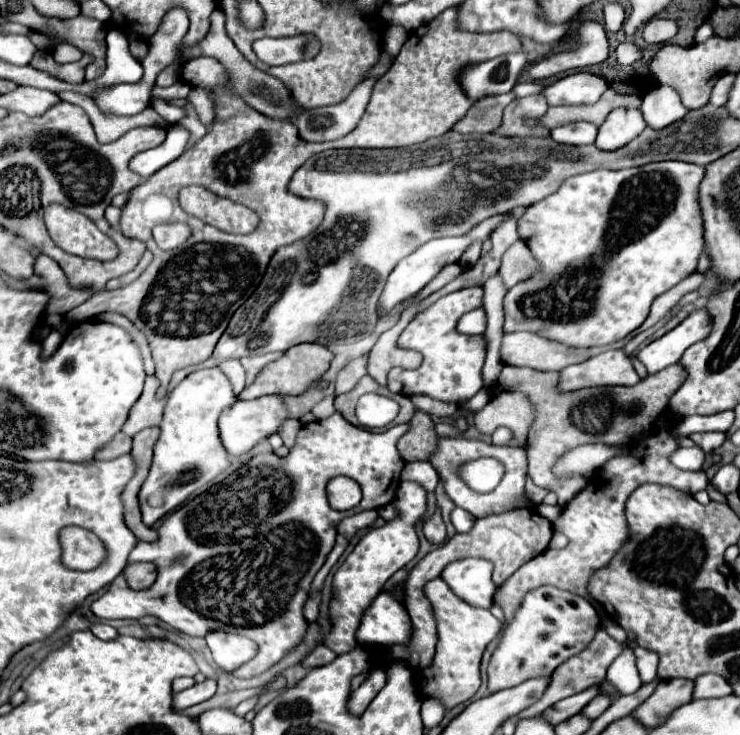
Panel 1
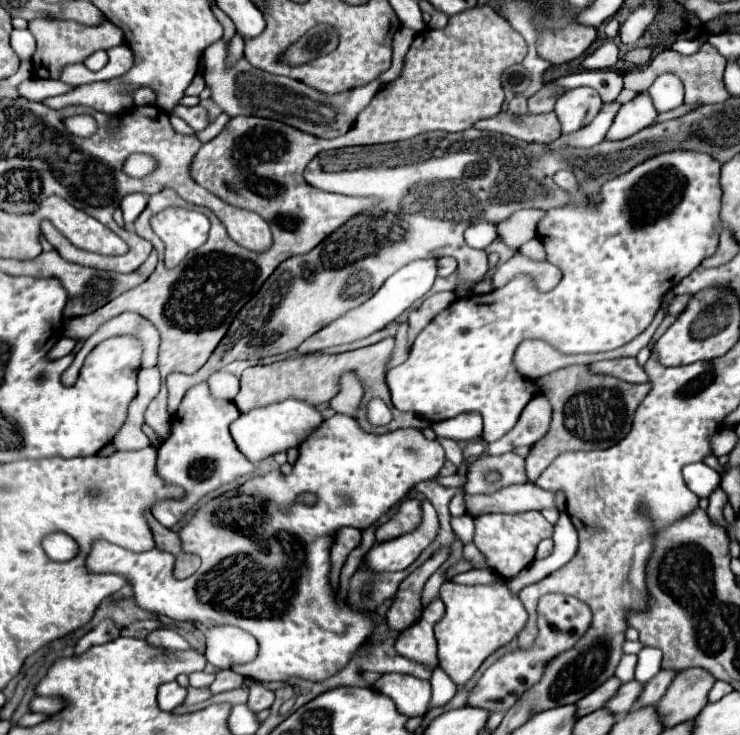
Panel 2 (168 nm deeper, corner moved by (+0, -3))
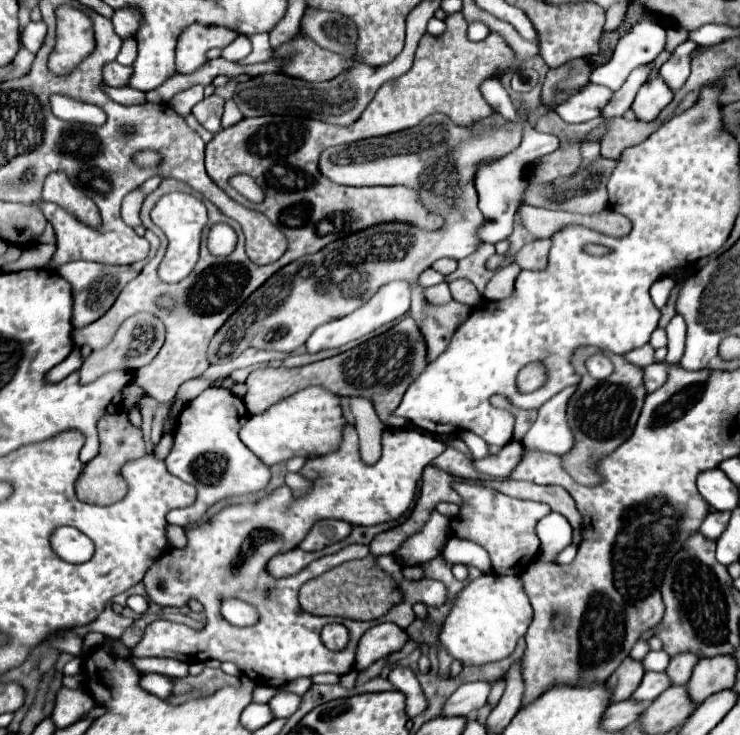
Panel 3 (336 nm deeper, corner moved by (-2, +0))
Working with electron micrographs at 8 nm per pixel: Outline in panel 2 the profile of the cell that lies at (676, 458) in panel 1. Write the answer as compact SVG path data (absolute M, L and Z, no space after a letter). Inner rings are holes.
M690 463L684 467L684 481L698 497L708 497L720 485L720 475L704 463Z

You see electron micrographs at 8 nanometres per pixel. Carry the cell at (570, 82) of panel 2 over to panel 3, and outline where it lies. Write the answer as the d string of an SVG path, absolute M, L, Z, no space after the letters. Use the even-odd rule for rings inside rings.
M650 18L638 20L630 32L618 40L612 58L594 68L590 82L618 90L636 66L652 62L664 50L664 42L666 30L658 22Z

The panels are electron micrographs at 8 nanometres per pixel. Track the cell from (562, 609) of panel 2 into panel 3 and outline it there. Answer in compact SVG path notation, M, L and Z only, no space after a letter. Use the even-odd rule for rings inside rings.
M470 682L462 684L444 704L442 716L472 716L478 708L486 704L486 698L490 694L488 682Z

